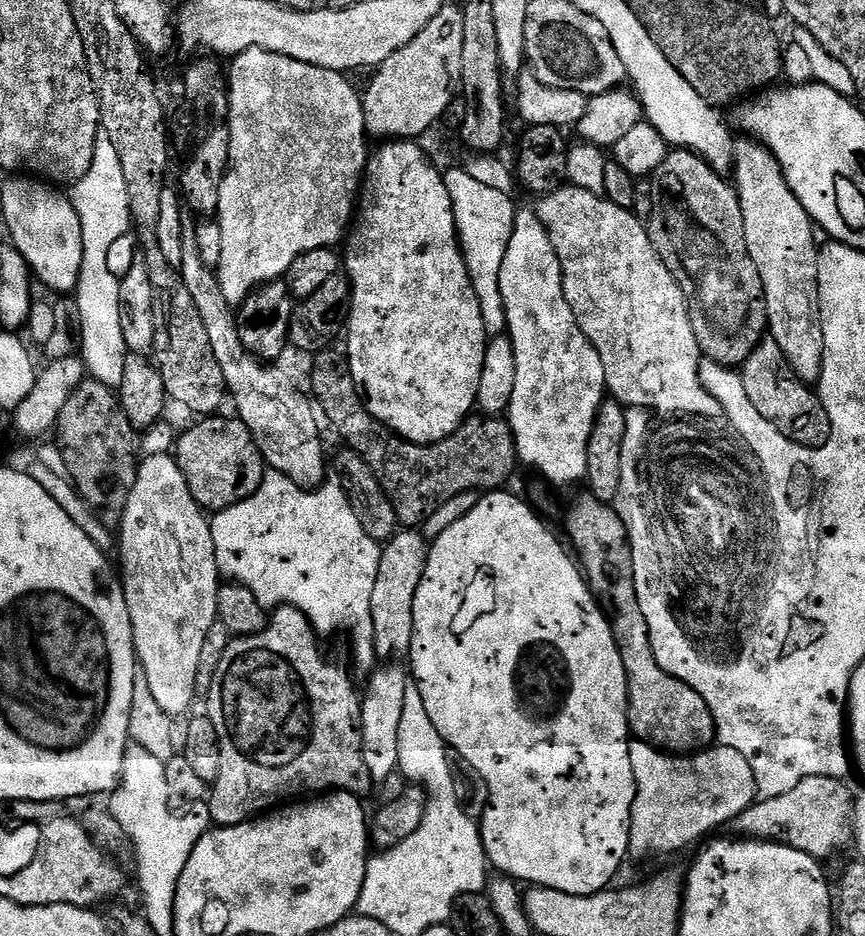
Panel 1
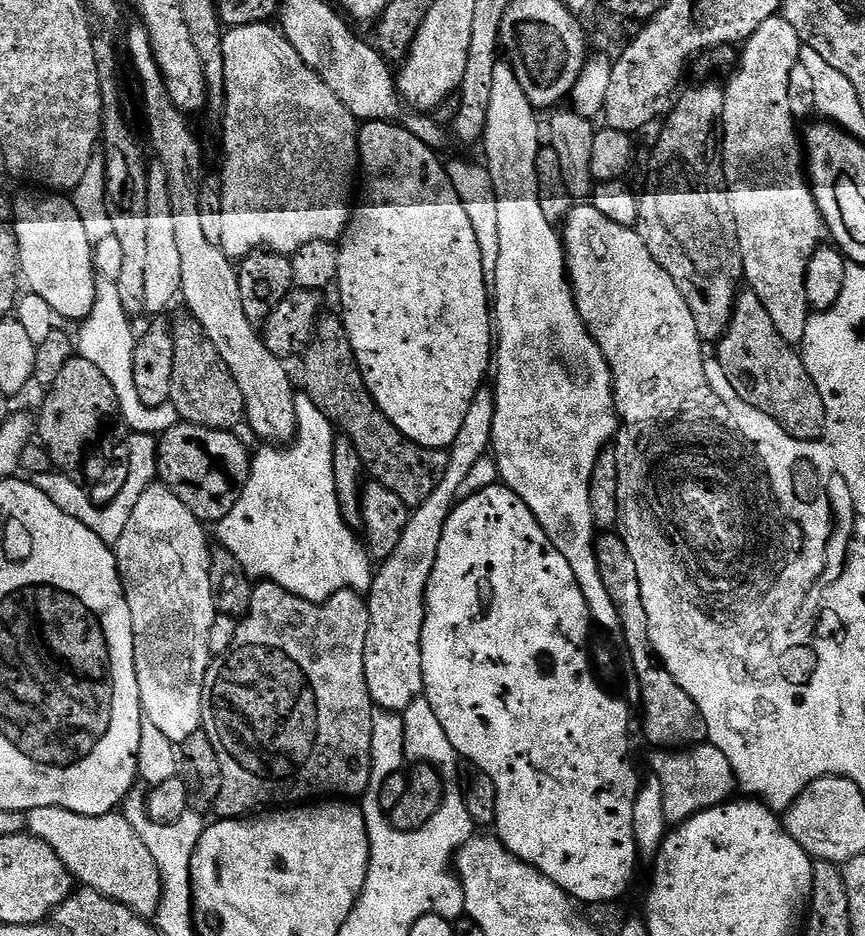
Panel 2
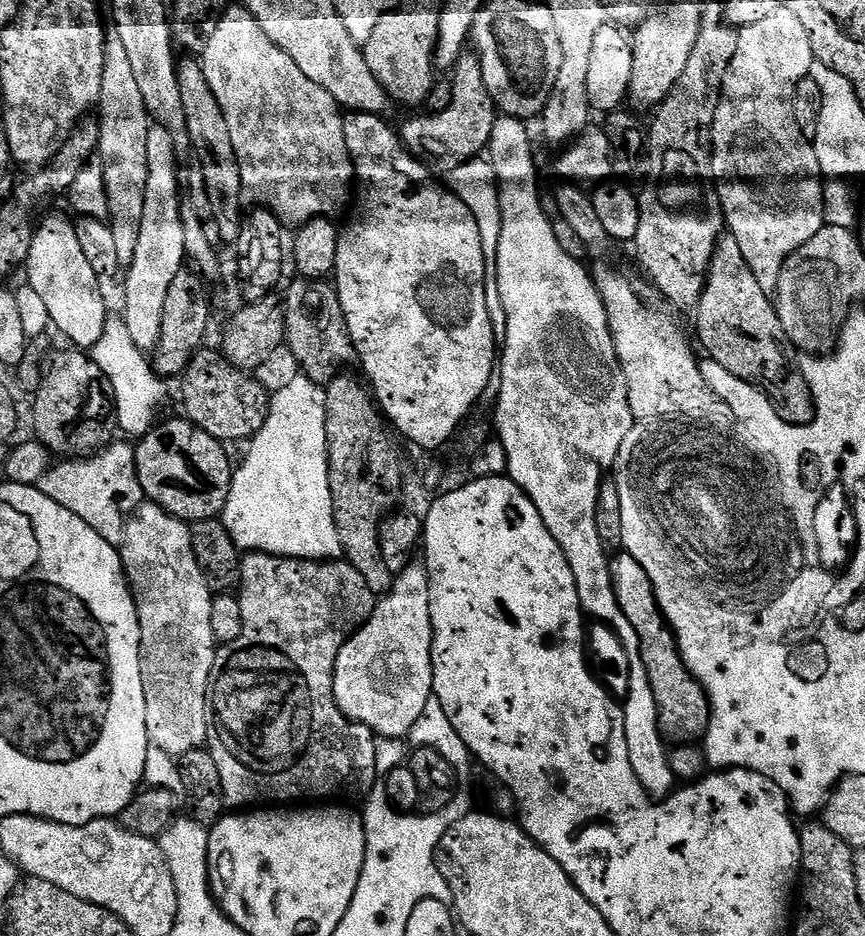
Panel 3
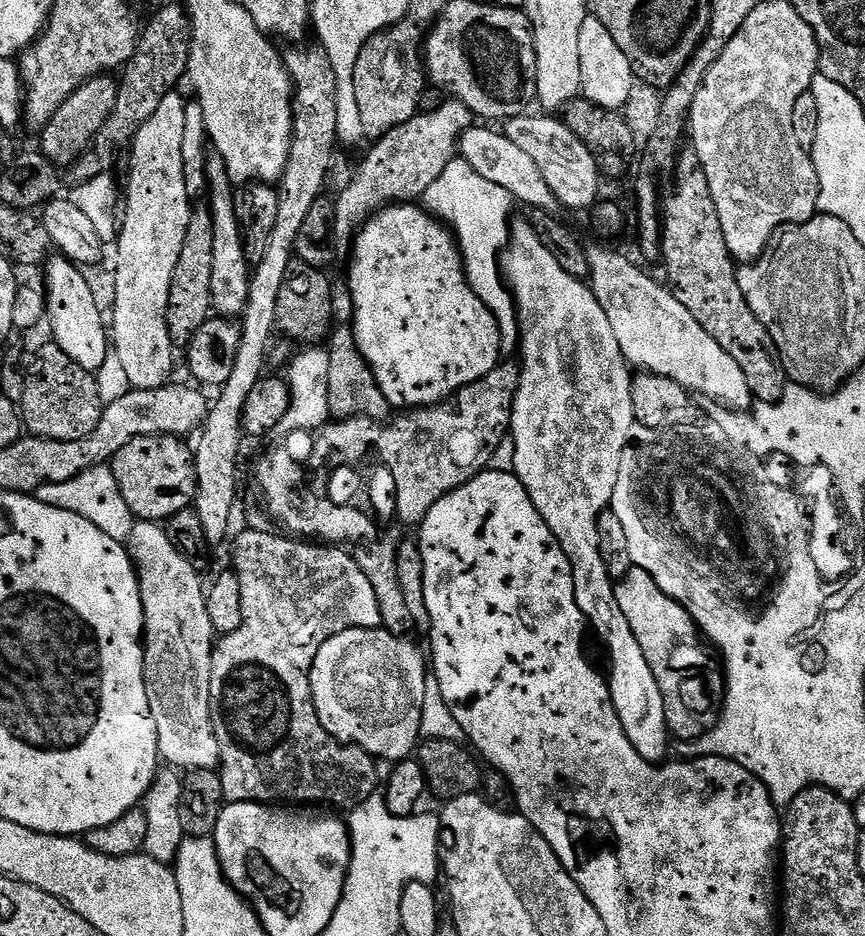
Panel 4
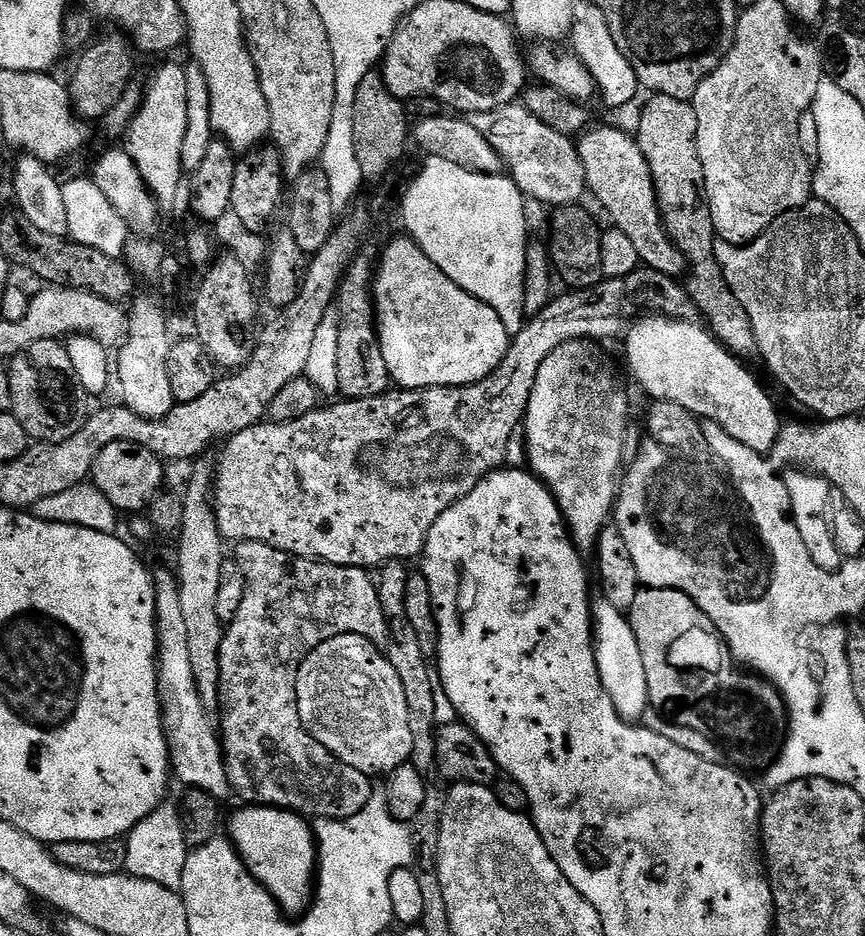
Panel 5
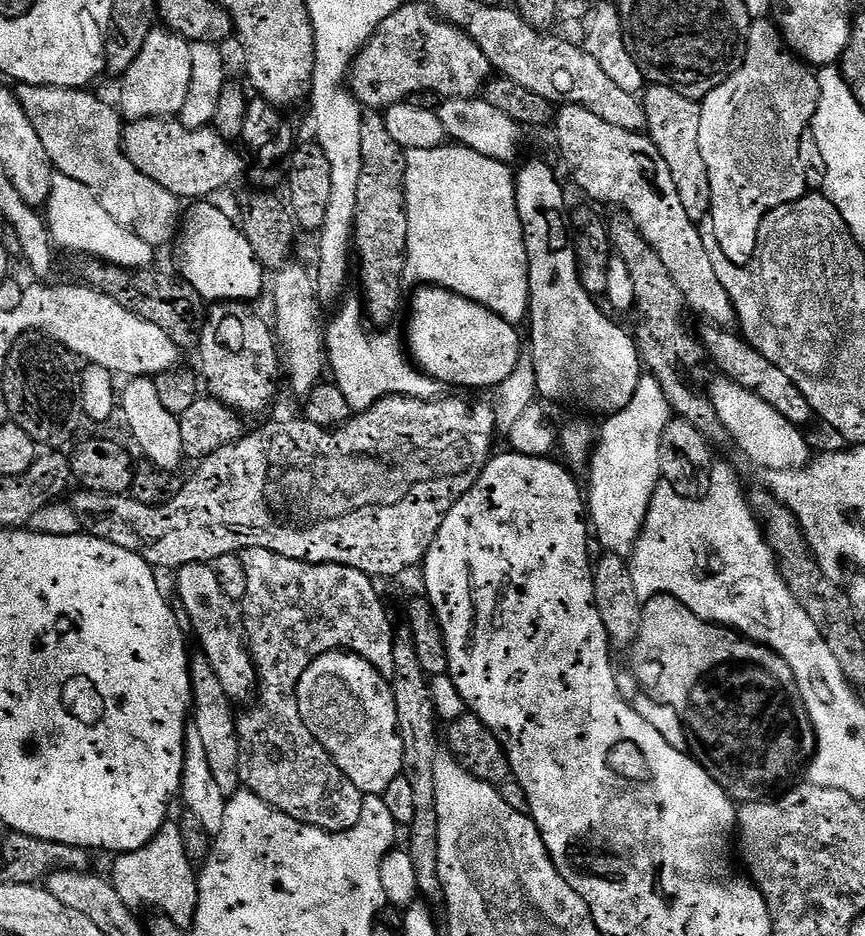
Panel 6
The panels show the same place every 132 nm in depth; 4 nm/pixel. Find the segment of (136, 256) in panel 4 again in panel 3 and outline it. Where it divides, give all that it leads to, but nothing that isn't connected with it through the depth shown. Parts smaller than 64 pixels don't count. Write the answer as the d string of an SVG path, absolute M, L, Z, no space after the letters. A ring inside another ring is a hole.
M159 126L149 127L146 134L146 206L142 210L142 226L138 230L138 246L134 249L134 260L126 270L125 276L128 277L124 280L124 312L122 312L122 319L126 322L126 330L130 330L134 346L138 346L138 350L145 354L155 349L158 334L162 334L162 306L166 306L166 290L170 290L174 274L178 274L186 264L180 214L182 172L176 169L176 159L178 153L174 146L172 131Z

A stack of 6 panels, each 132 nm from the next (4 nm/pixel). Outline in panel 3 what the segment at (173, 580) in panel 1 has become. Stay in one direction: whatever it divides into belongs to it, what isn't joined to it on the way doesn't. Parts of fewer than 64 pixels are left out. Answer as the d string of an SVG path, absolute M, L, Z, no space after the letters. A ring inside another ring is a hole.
M154 503L141 504L128 517L124 543L119 545L118 551L140 623L140 665L142 690L146 694L148 738L155 747L179 758L190 750L204 748L208 738L208 683L218 647L214 630L210 630L210 606L214 594L208 589L206 578L194 558L191 527Z

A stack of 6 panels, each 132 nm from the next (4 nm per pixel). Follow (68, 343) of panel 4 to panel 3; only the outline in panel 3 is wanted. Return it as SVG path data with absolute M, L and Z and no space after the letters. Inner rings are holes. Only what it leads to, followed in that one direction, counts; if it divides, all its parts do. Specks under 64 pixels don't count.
M45 217L37 227L36 234L31 242L30 254L24 267L25 274L28 274L27 285L41 295L42 302L45 303L50 312L54 328L58 328L74 345L82 350L90 350L102 338L104 323L110 319L110 312L106 310L106 302L102 298L102 284L99 276L94 274L90 262L86 259L86 254L79 245L75 225L60 217Z

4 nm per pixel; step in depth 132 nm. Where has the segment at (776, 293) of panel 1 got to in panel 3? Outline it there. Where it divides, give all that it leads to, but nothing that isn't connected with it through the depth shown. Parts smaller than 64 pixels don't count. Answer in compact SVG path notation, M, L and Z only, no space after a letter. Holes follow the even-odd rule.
M788 6L770 14L770 18L762 18L762 22L739 29L739 34L738 51L734 54L734 62L730 62L730 70L726 70L724 75L718 110L714 114L712 179L727 231L742 249L742 258L746 258L746 266L750 266L754 278L758 278L758 286L772 294L790 254L806 246L806 242L826 226L826 184L822 179L818 154L813 141L807 140L802 130L798 130L798 122L794 122L794 90L798 82L809 79L814 57L802 21Z

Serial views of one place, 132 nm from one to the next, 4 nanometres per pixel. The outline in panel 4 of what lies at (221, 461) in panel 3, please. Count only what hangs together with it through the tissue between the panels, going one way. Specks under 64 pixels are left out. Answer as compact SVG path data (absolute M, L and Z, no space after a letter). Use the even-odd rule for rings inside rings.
M143 436L126 442L110 461L118 490L126 498L137 521L166 522L174 514L193 507L196 498L196 462L194 452L178 436Z

